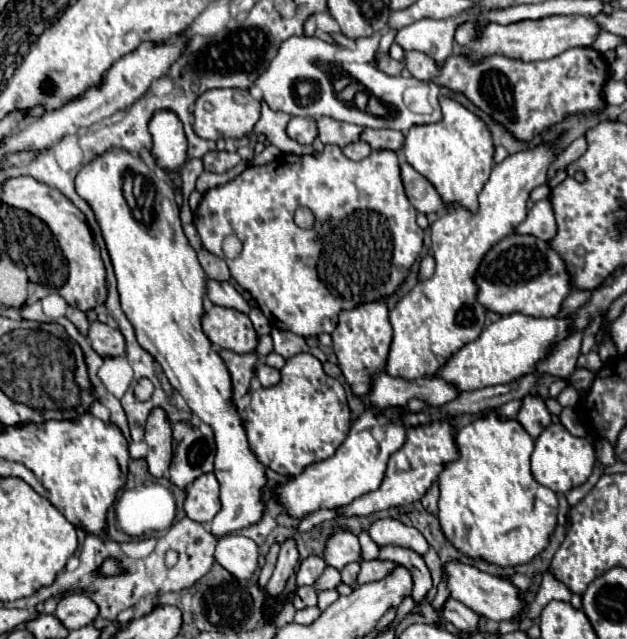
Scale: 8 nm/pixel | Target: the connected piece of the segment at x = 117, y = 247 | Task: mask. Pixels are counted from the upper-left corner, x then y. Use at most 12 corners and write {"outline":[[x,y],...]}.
{"outline":[[114,149],[80,169],[140,347],[214,433],[220,537],[266,469],[202,331],[208,277],[172,185]]}

